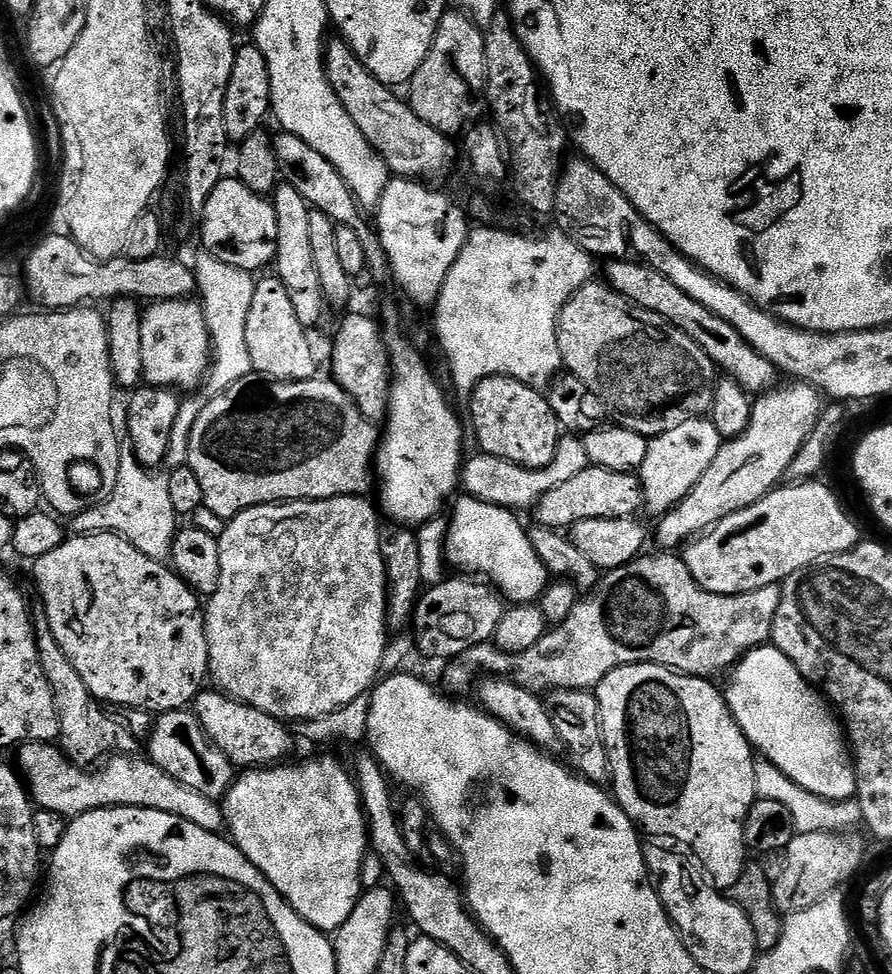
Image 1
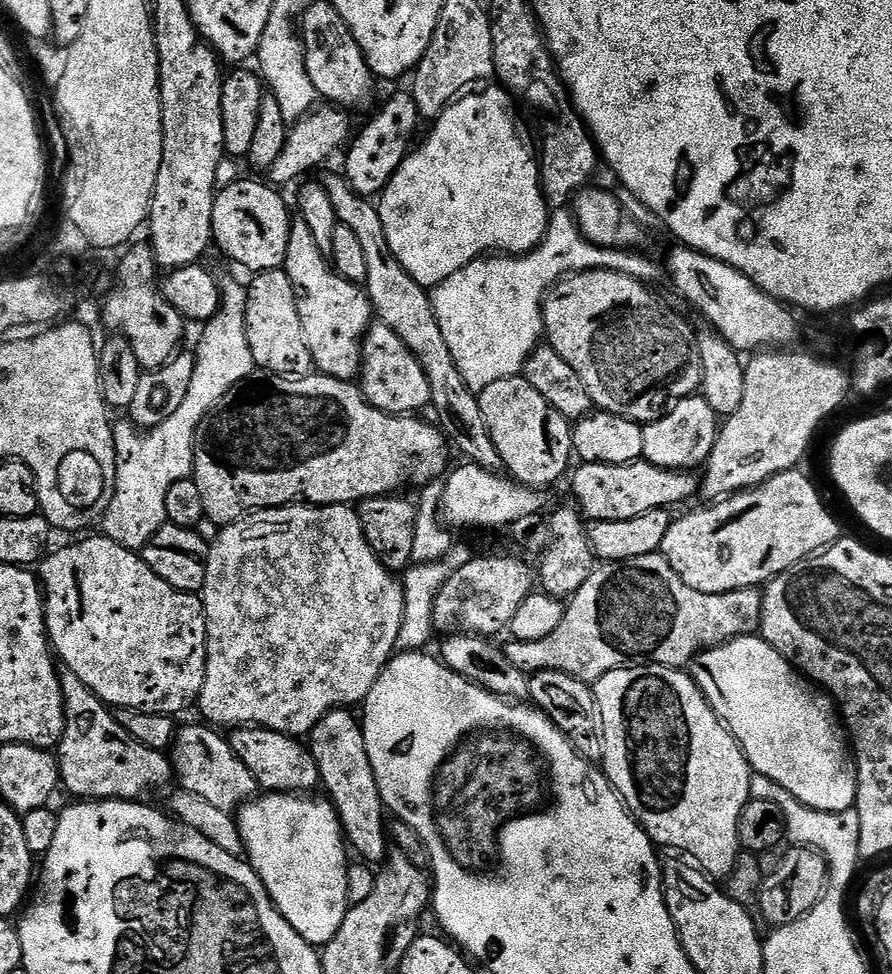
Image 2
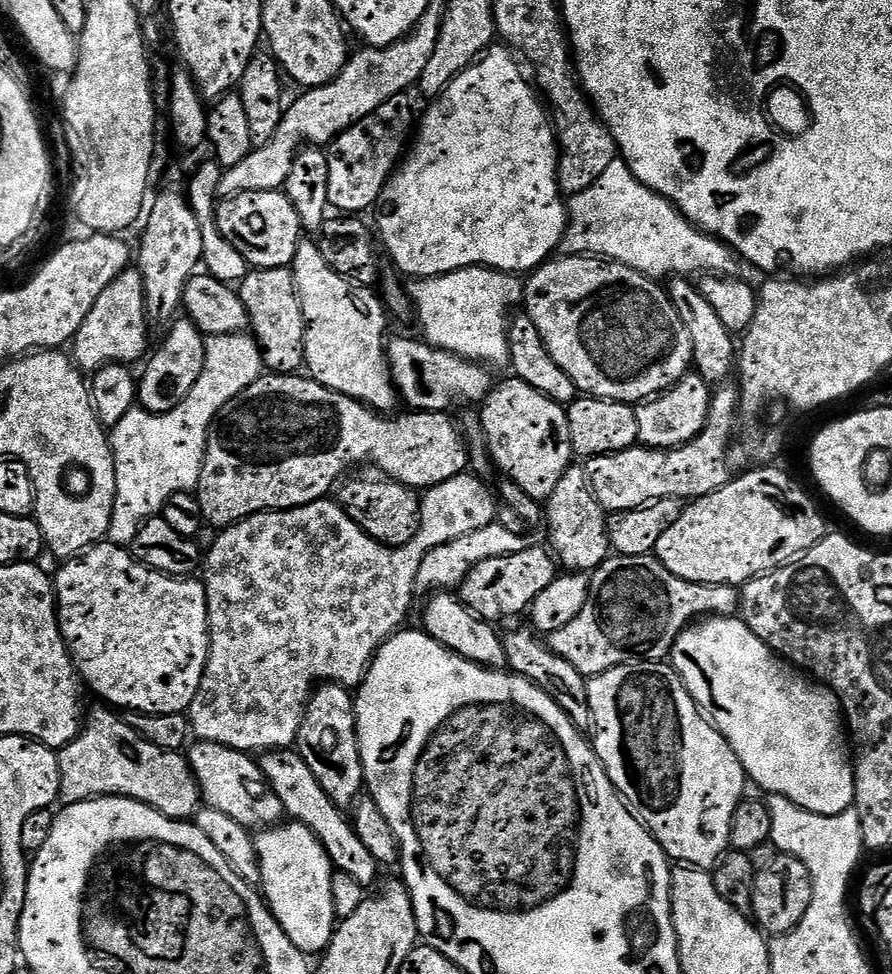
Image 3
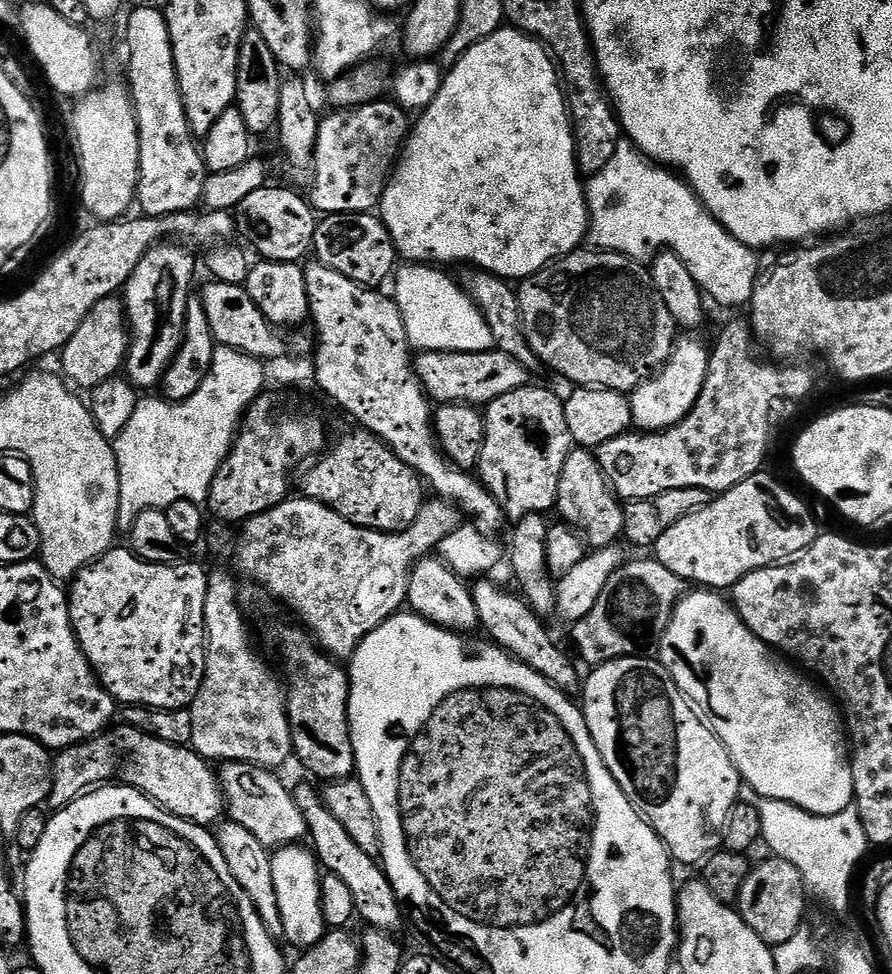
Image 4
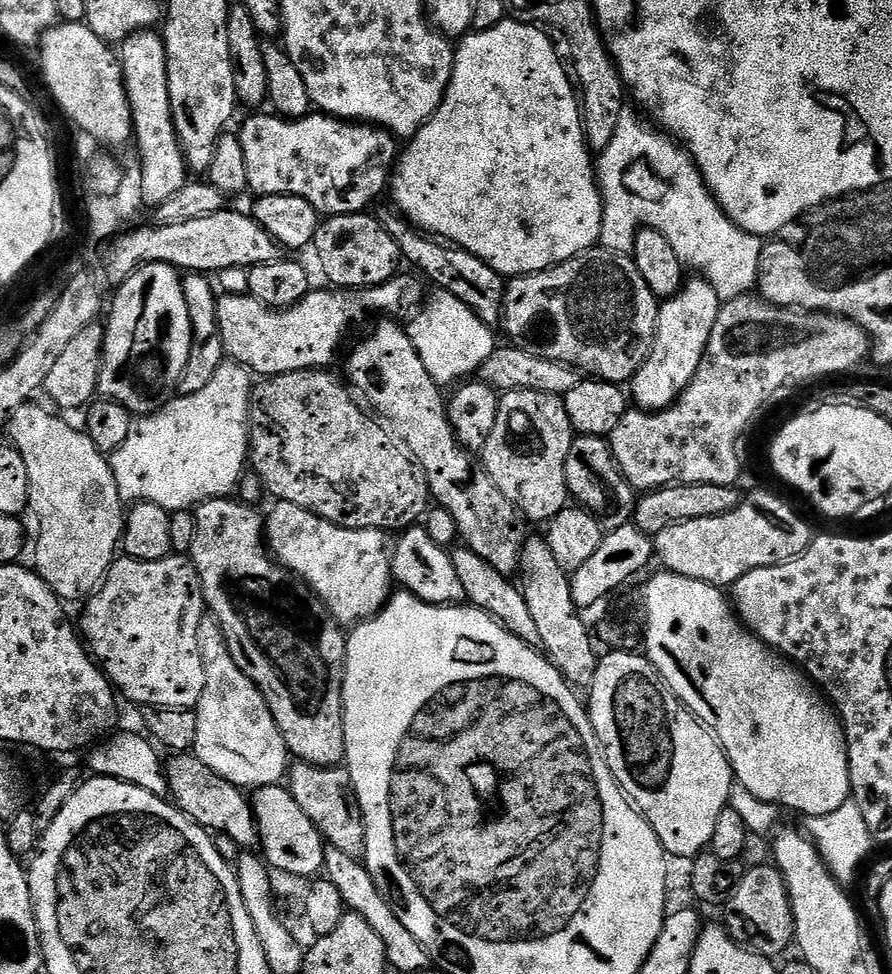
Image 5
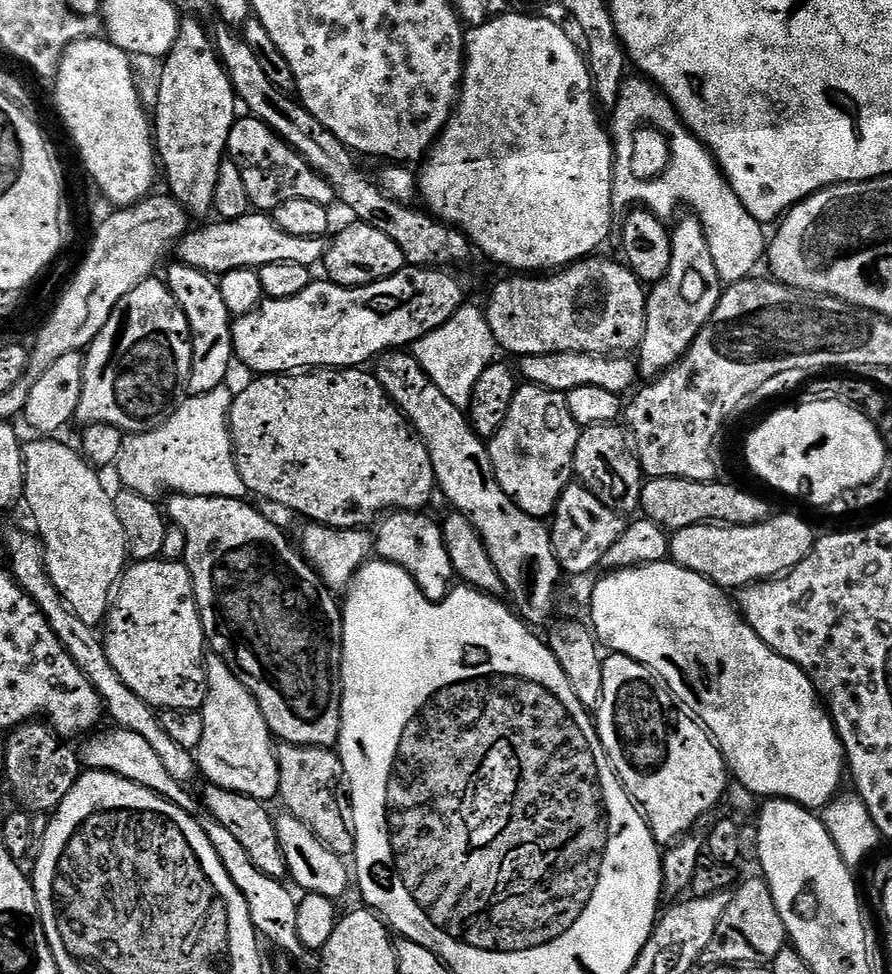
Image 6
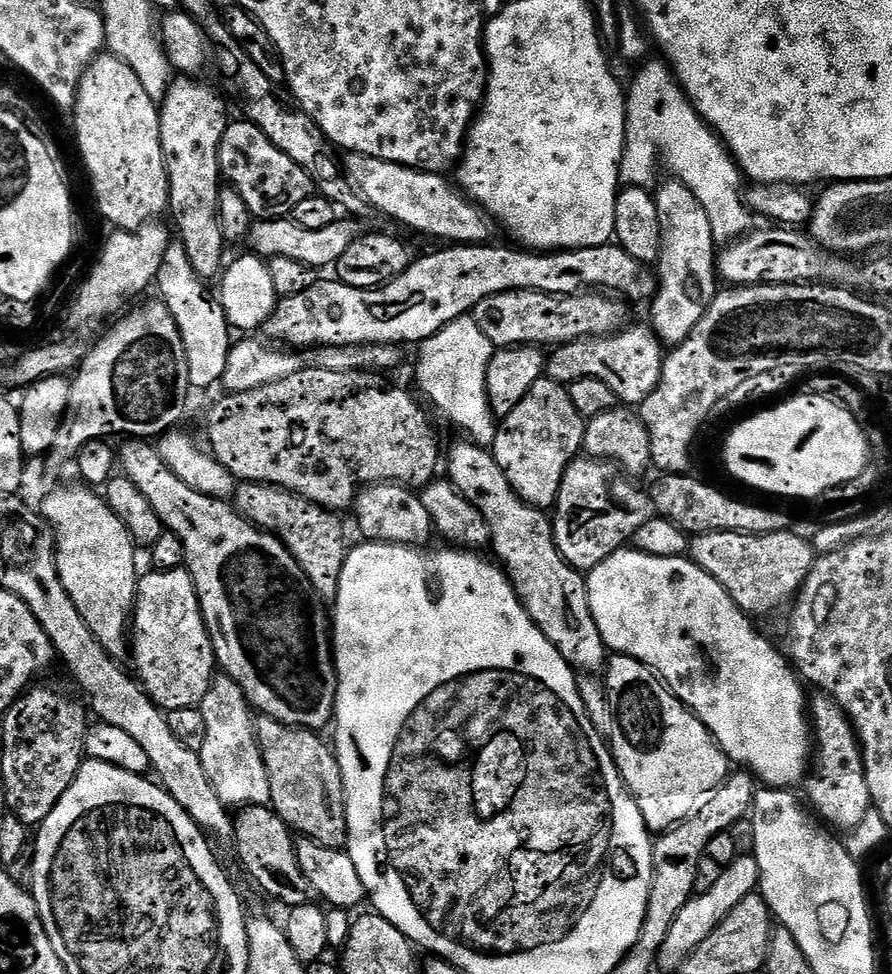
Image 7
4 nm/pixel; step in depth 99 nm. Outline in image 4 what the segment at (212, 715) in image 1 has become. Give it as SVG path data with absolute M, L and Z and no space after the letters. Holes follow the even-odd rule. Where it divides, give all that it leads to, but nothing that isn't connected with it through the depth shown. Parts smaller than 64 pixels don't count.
M300 784L295 785L294 795L298 802L298 810L302 810L302 818L306 818L307 839L312 840L311 851L327 873L346 882L350 894L354 894L356 916L364 919L369 929L395 933L397 931L395 928L400 924L400 916L402 920L402 905L390 886L388 875L374 859L373 853L362 850L358 842L354 842L350 834L346 834L346 826L342 826L342 822L338 822L338 818L330 814L319 791L315 792L308 784Z

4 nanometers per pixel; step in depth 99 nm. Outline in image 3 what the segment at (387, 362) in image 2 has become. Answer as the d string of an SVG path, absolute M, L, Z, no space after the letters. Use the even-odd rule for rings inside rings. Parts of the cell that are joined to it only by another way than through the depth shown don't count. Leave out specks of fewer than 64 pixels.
M393 335L386 344L386 359L388 369L392 372L392 383L401 401L408 403L407 407L412 410L422 412L448 412L451 404L456 404L459 400L465 400L465 405L479 405L490 393L494 387L494 379L487 367L479 362L465 360L463 356L456 356L452 352L447 352L441 348L433 348L431 344L423 339L411 340L408 336Z

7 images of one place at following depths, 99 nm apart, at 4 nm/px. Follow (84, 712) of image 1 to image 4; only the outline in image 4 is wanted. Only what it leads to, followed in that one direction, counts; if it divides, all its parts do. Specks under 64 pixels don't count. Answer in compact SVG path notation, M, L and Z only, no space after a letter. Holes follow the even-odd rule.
M127 722L121 723L121 728L116 727L109 727L100 735L82 744L75 744L73 748L63 749L55 757L52 789L46 801L53 813L61 812L85 792L115 781L112 779L117 776L120 779L117 781L150 797L171 816L188 820L199 828L221 823L226 812L224 792L220 789L219 777L209 761L199 756L191 746L162 742L150 734L131 728Z

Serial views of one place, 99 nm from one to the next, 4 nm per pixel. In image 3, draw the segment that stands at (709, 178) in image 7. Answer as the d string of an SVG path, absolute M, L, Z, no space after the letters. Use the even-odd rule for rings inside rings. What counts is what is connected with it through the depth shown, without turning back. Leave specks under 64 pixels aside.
M623 158L610 162L594 186L567 197L566 207L568 225L559 246L565 256L616 260L657 282L673 274L692 278L695 272L729 278L737 275L736 253L716 237L701 232L665 196L642 186Z

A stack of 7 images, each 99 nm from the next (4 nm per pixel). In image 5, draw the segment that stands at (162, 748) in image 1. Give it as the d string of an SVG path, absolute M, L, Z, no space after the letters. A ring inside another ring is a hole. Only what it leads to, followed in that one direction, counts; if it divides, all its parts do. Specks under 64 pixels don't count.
M271 784L265 788L255 789L250 796L252 802L252 812L256 815L256 828L260 831L259 845L264 848L262 851L265 863L275 871L282 871L294 876L308 876L307 878L317 877L324 869L326 841L320 835L320 831L302 814L302 809L298 807L298 802L294 802L291 792L287 787L280 784Z

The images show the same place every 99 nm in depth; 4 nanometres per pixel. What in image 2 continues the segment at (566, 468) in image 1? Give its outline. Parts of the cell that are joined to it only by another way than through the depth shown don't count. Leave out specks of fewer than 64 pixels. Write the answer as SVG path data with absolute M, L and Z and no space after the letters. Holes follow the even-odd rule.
M461 463L460 468L449 471L449 482L442 495L440 510L443 521L457 528L504 528L518 518L527 518L540 512L541 493L527 484L518 484L507 475L491 472L477 464Z

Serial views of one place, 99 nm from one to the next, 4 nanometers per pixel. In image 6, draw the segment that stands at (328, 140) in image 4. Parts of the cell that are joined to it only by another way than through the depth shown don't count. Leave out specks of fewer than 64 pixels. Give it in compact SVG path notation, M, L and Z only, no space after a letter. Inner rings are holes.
M245 115L237 119L230 130L226 156L235 162L238 170L242 170L242 182L246 182L250 190L250 202L257 212L271 214L278 206L282 206L282 202L294 202L294 198L306 198L306 202L318 202L325 206L336 200L336 191L327 180L255 116Z

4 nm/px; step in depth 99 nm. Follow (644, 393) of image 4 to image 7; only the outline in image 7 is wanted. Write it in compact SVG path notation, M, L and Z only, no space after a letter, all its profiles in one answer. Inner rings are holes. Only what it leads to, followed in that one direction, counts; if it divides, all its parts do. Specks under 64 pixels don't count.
M661 179L654 192L662 226L662 250L658 261L658 287L656 295L650 301L650 307L652 307L650 327L665 345L675 346L692 333L694 326L698 326L698 322L702 322L702 314L706 314L712 299L717 294L718 245L712 233L710 218L706 218L706 210L702 202L694 198L694 190L690 190L690 186L686 186L683 180L667 179Z

